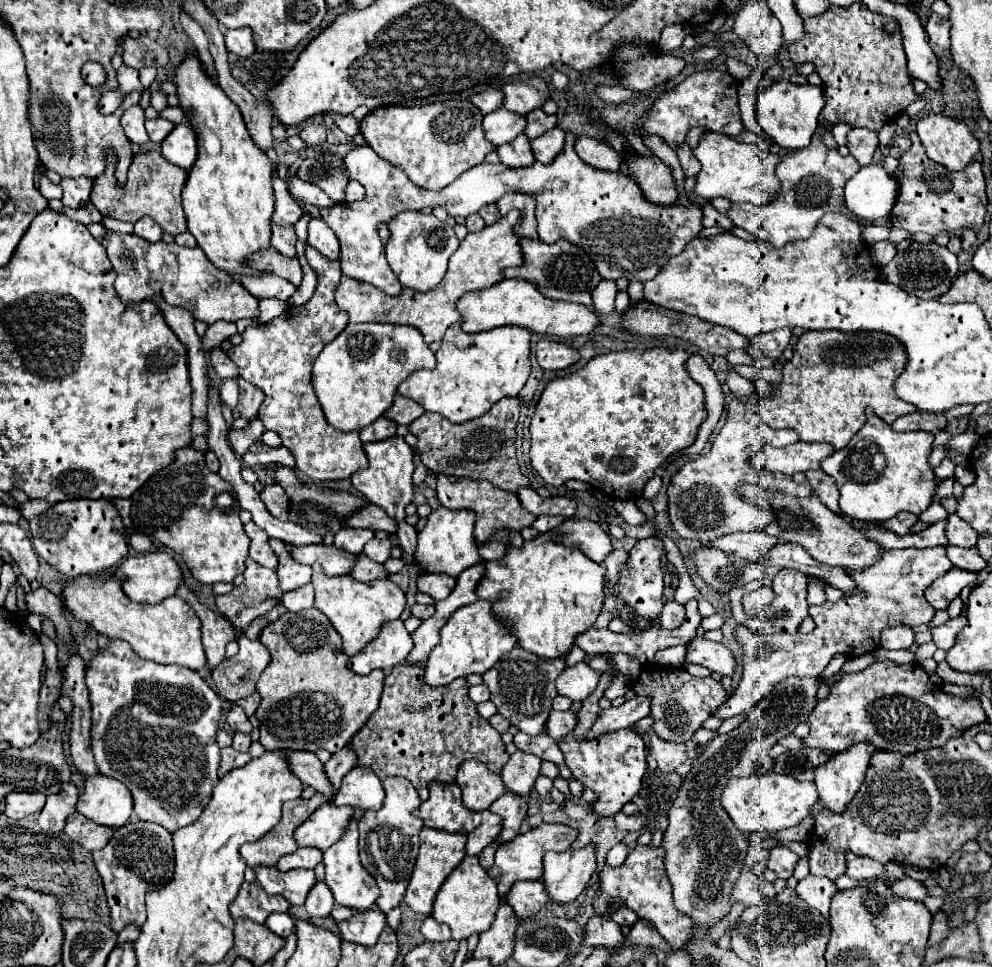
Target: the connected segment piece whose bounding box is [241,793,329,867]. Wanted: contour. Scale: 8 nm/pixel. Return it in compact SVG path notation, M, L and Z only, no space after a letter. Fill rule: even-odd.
M315 793L311 799L297 799L295 803L289 801L283 805L283 817L281 823L275 825L265 837L261 837L255 843L247 843L241 847L241 857L247 861L249 867L275 867L281 855L287 853L295 853L297 851L297 843L293 839L293 831L307 821L307 817L321 807L323 803L327 803L329 799L323 799L323 795ZM303 803L307 807L307 811L301 813L293 813L293 807Z

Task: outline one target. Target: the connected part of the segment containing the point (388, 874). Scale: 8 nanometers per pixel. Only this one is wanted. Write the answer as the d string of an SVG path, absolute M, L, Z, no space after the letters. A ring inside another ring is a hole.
M387 777L383 781L383 787L387 793L383 807L379 811L365 811L359 819L359 853L363 867L367 867L367 871L377 879L377 885L381 889L377 905L383 913L389 913L403 901L417 859L419 831L423 827L423 821L411 813L421 805L421 799L407 779Z

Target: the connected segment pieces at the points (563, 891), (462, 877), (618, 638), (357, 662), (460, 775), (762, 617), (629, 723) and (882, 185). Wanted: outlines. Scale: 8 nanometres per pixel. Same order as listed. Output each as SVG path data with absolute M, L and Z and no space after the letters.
M567 849L563 853L549 851L543 859L543 885L551 903L565 905L575 901L587 887L595 871L595 849Z
M467 855L441 885L431 915L435 921L447 923L453 931L453 939L461 941L473 933L487 931L495 919L497 909L499 909L499 895L495 879L487 875L487 871L479 865L477 857Z
M687 601L687 619L681 623L681 627L677 629L663 629L659 625L653 625L643 631L637 631L637 633L613 633L611 629L587 629L583 635L577 635L575 637L575 645L585 649L587 655L601 655L601 653L627 653L627 655L633 655L637 657L641 663L653 663L655 653L659 649L665 649L665 647L671 647L671 645L687 645L693 637L695 637L695 631L701 623L701 615L697 611L697 603L695 601Z
M401 619L387 621L381 627L377 639L373 639L365 651L353 655L349 659L349 669L359 675L367 675L373 669L383 669L385 673L391 671L397 663L403 663L413 649L413 639L405 629Z
M475 759L463 761L457 771L457 783L463 791L463 805L471 811L489 809L491 803L505 793L501 777Z
M781 569L771 587L775 601L745 625L757 635L797 633L799 623L807 617L807 575L795 569Z
M635 697L631 701L625 701L621 707L603 709L599 713L599 719L587 731L585 739L595 739L603 733L633 727L633 723L637 723L639 719L643 719L647 715L649 715L649 699L647 697Z
M880 164L861 169L845 185L847 207L869 221L889 217L897 199L897 181Z

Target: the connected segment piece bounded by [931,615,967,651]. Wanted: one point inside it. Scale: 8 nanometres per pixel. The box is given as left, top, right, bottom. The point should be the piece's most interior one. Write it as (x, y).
(944, 637)

